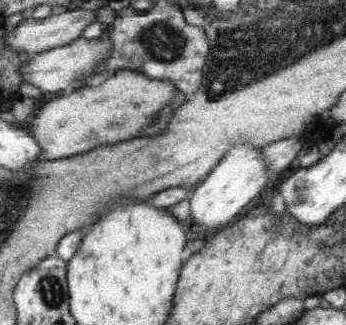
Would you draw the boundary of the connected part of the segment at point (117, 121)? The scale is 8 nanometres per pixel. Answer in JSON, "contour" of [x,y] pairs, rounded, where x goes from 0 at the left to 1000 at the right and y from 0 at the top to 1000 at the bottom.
{"contour":[[[370,212],[338,215],[275,268],[240,262],[199,295],[165,295],[130,317],[84,372],[84,412],[121,452],[113,495],[225,480],[286,449],[338,443],[413,412],[413,394],[454,342],[497,311],[514,268]]]}

